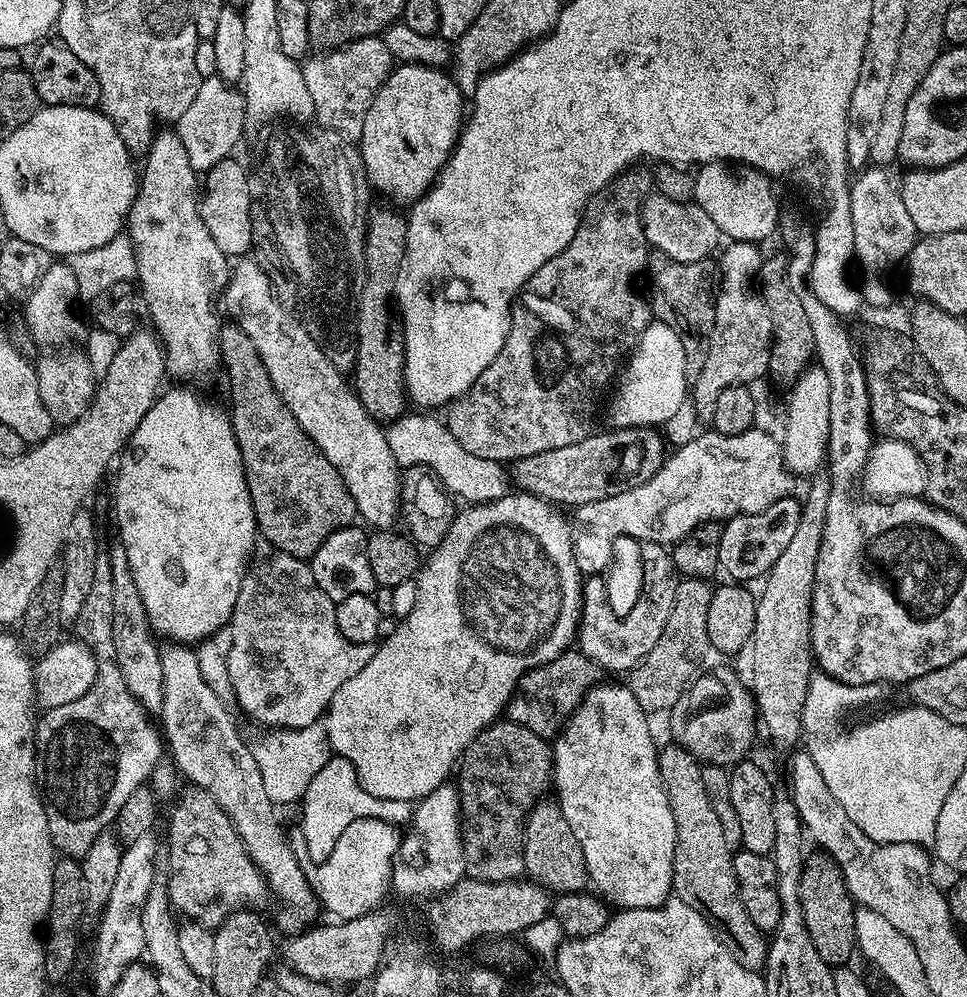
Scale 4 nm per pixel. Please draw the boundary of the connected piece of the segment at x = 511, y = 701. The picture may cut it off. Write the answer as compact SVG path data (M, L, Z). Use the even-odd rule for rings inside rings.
M569 650L558 654L553 660L524 672L520 680L517 680L516 688L508 699L507 719L514 724L526 726L526 730L534 730L534 734L547 737L548 732L557 731L558 721L561 718L571 716L588 689L601 679L600 675L602 669L593 660L586 658L583 652ZM556 719L558 719L557 724Z

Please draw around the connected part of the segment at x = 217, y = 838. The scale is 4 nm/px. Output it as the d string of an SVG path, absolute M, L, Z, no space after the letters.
M193 787L180 801L175 801L176 809L172 812L172 821L168 824L168 901L182 917L200 925L218 926L227 916L241 910L260 910L264 903L269 903L268 883L254 866L242 838L234 830L230 818L198 787Z

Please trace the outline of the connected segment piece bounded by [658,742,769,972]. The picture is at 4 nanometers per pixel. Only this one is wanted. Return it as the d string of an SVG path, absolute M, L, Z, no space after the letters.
M675 742L661 747L658 752L658 770L674 814L676 841L674 842L674 862L672 863L672 891L675 899L694 906L705 916L718 938L746 966L746 970L760 972L764 959L768 956L769 941L765 933L754 926L742 898L738 894L738 878L734 874L734 851L726 846L721 823L714 814L710 798L707 797L705 783L702 782L702 764L691 756L685 748Z

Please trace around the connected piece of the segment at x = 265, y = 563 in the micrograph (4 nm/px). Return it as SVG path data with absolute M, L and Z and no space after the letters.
M273 551L272 556L253 559L242 578L238 602L234 602L230 627L234 642L230 642L230 686L237 704L256 724L268 730L304 728L317 723L325 715L328 703L338 690L376 653L376 644L355 644L342 638L338 630L336 601L331 600L314 582L311 563L285 552Z

